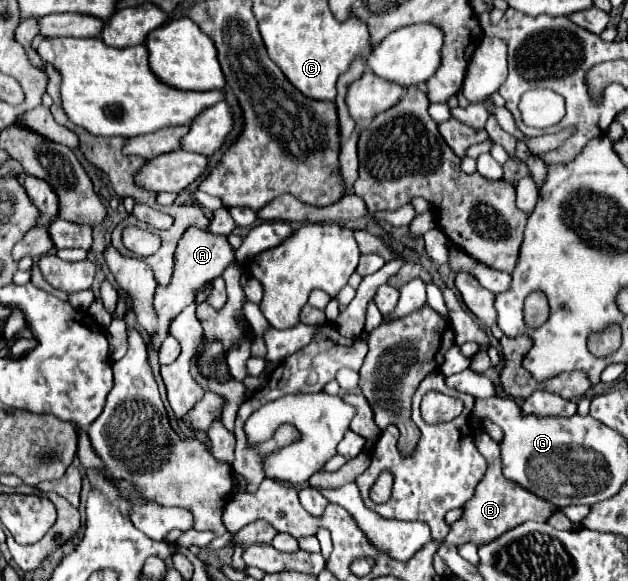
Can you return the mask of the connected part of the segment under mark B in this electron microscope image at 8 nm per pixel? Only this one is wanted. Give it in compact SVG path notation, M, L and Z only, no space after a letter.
M479 432L475 436L475 444L477 444L479 452L485 456L487 464L489 464L487 466L487 474L477 484L473 498L463 506L461 518L451 524L451 532L447 534L445 542L453 544L453 546L459 546L463 542L475 542L477 546L481 546L485 542L495 540L503 532L519 526L521 522L527 522L527 520L547 522L549 516L555 512L555 508L549 502L537 498L535 494L529 494L521 486L517 486L513 482L507 482L503 478L503 474L501 474L501 458L499 458L499 444L493 442L487 432Z

